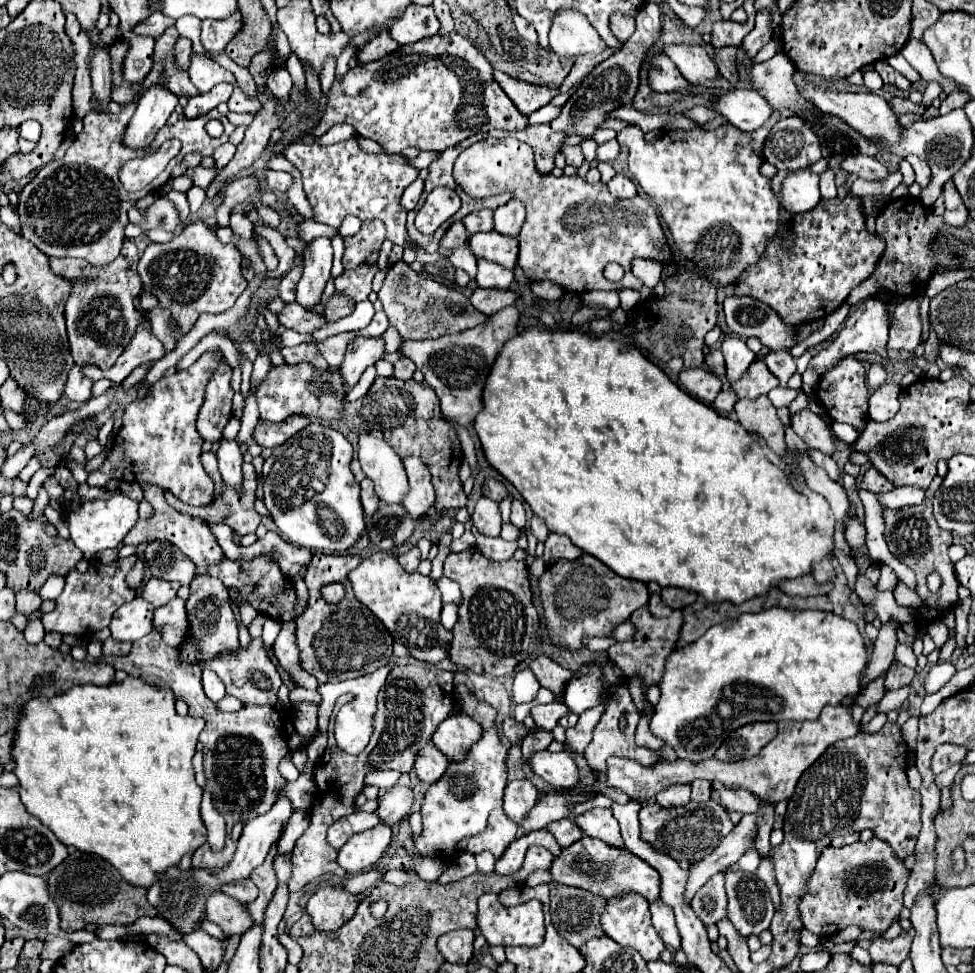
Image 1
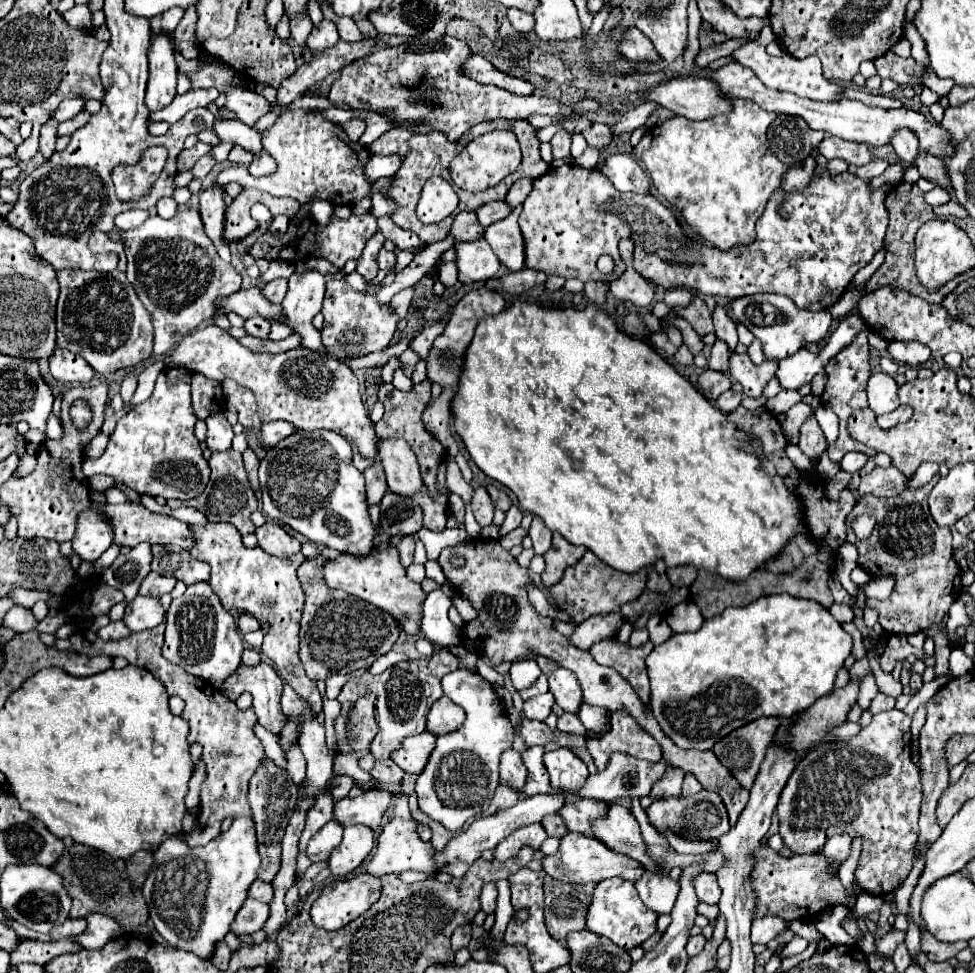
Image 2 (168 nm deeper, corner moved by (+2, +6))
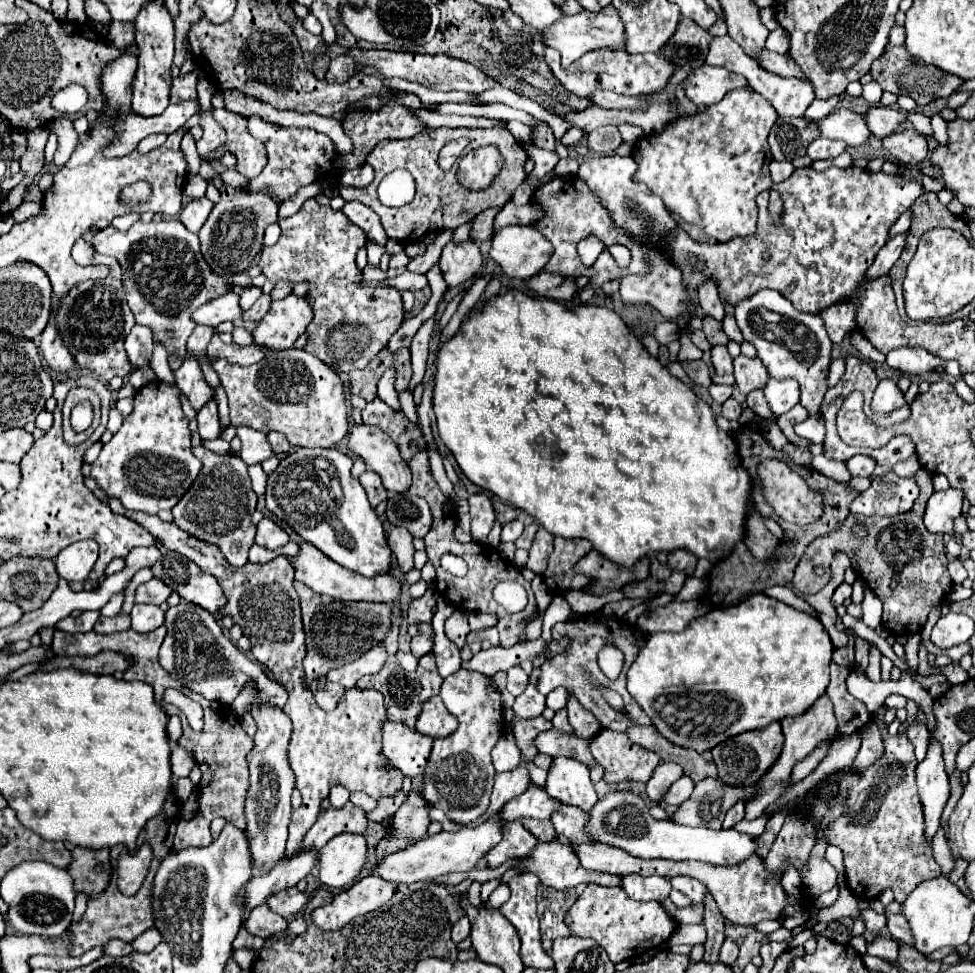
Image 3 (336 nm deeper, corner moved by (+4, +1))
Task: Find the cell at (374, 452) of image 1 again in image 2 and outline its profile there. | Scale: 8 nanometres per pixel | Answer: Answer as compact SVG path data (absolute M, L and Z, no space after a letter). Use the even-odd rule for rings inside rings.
M207 326L185 336L165 362L167 366L183 366L213 380L233 378L255 394L261 422L287 420L301 430L331 428L345 438L353 438L363 458L377 460L379 438L375 434L375 424L361 402L357 378L337 358L307 348L295 348L281 354L257 354L247 346L241 346L241 342L227 330Z

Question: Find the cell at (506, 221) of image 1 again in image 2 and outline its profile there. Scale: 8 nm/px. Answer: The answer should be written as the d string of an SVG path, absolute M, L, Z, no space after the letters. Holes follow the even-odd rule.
M523 178L523 180L517 180L517 182L511 186L511 190L509 190L507 198L505 198L505 202L509 204L511 210L517 208L519 204L523 204L523 200L527 198L527 194L531 192L531 182L533 182L533 180Z

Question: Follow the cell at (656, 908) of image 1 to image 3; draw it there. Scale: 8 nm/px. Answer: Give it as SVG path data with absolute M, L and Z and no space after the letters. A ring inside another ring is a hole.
M623 875L621 883L623 891L631 899L637 901L663 901L671 893L671 883L663 877L641 877L641 875Z

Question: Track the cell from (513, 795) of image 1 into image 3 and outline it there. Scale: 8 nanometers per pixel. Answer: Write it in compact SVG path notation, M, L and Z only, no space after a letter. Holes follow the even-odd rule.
M505 733L503 739L499 739L499 743L495 745L493 755L493 765L495 771L511 771L519 765L519 747L515 743L515 737L511 733Z

